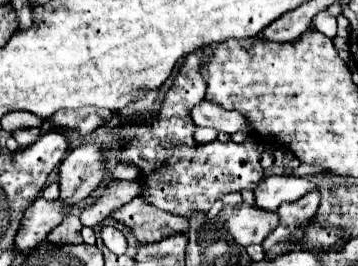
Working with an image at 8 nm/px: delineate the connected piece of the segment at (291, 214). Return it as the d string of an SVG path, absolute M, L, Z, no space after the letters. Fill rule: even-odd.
M319 190L317 192L309 192L309 196L303 196L301 200L281 204L281 208L277 210L279 216L281 216L281 222L267 236L267 240L263 242L263 250L269 250L273 244L283 242L289 234L297 236L297 232L301 232L297 228L303 228L307 224L307 220L311 220L315 216L317 206L319 206Z

